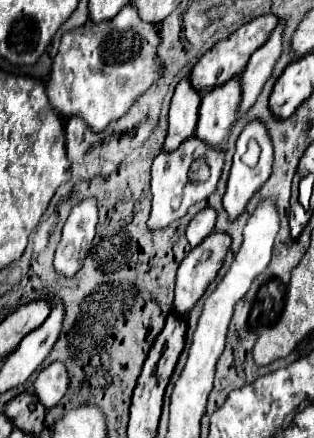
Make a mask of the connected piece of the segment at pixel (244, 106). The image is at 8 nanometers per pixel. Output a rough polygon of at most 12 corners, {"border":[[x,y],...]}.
{"border":[[278,21],[266,45],[242,73],[240,113],[246,113],[282,55],[286,21]]}

